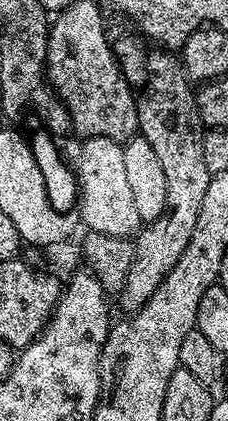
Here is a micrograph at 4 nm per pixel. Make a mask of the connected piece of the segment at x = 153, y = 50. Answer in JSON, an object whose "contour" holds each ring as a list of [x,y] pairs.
{"contour":[[[138,31],[119,32],[110,37],[111,53],[119,63],[119,69],[127,79],[135,93],[137,118],[139,119],[139,132],[153,146],[157,158],[161,161],[161,170],[165,174],[165,210],[156,220],[146,221],[134,237],[135,257],[133,266],[129,266],[129,278],[125,278],[125,286],[121,293],[123,304],[127,310],[134,310],[142,306],[161,286],[165,274],[173,270],[177,258],[189,246],[189,238],[193,238],[193,226],[197,226],[197,214],[201,214],[201,202],[205,202],[205,190],[209,190],[212,172],[205,166],[205,157],[201,151],[204,126],[201,114],[195,105],[195,92],[192,81],[189,79],[180,57],[174,51],[164,50],[159,46],[152,46]]]}

